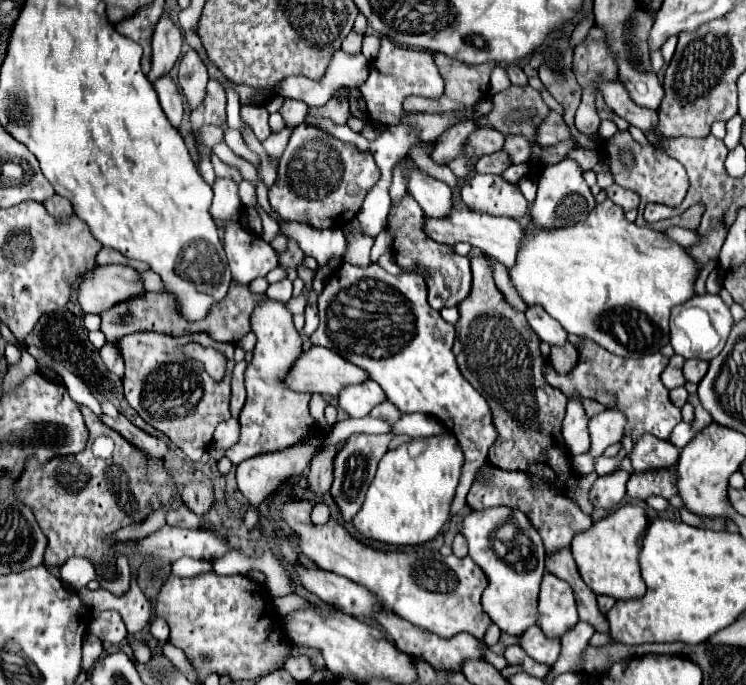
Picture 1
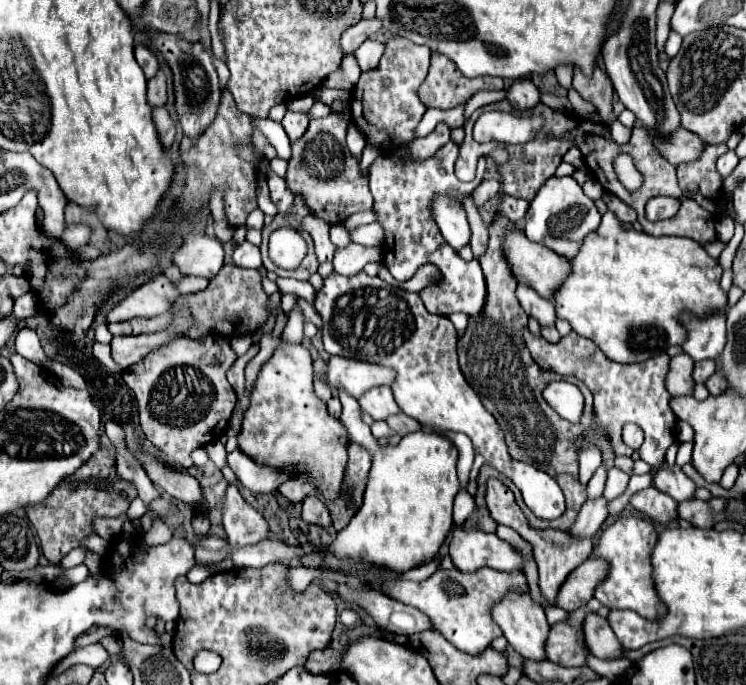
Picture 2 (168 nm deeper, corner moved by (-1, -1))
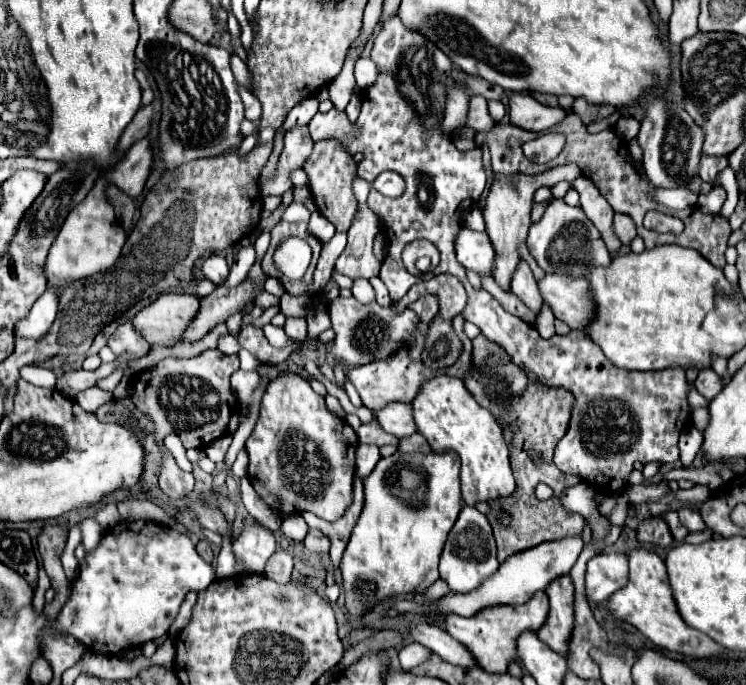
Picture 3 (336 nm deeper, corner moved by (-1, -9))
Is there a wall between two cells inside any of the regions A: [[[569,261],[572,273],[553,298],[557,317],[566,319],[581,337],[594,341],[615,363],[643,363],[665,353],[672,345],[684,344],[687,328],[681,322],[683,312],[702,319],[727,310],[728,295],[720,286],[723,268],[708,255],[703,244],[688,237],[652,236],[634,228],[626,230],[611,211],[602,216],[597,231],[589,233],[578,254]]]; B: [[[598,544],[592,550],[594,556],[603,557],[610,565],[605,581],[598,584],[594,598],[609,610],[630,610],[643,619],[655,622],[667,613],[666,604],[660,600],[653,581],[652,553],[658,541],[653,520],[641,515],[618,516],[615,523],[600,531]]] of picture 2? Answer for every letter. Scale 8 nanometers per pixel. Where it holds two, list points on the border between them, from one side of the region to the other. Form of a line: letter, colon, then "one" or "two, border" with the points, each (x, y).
A: one
B: one

